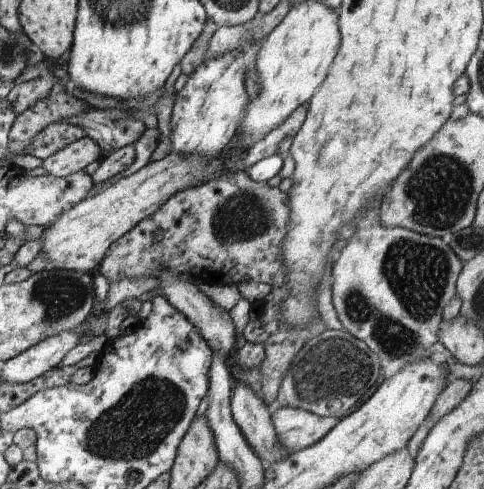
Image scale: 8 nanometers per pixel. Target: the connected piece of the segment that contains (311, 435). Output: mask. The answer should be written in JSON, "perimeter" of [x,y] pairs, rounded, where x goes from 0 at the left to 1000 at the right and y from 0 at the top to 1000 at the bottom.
{"perimeter":[[[562,836],[566,875],[581,910],[607,928],[653,908],[698,867],[698,853],[663,853],[628,836]]]}

